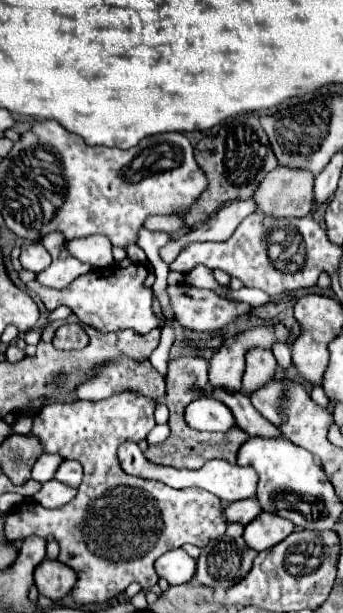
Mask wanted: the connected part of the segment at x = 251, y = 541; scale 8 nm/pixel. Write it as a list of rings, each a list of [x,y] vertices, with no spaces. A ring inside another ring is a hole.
[[[263,511],[259,517],[255,517],[251,523],[245,525],[243,539],[245,539],[247,547],[251,547],[255,551],[265,551],[265,549],[281,543],[283,537],[287,537],[293,529],[295,529],[295,525],[291,521]]]

